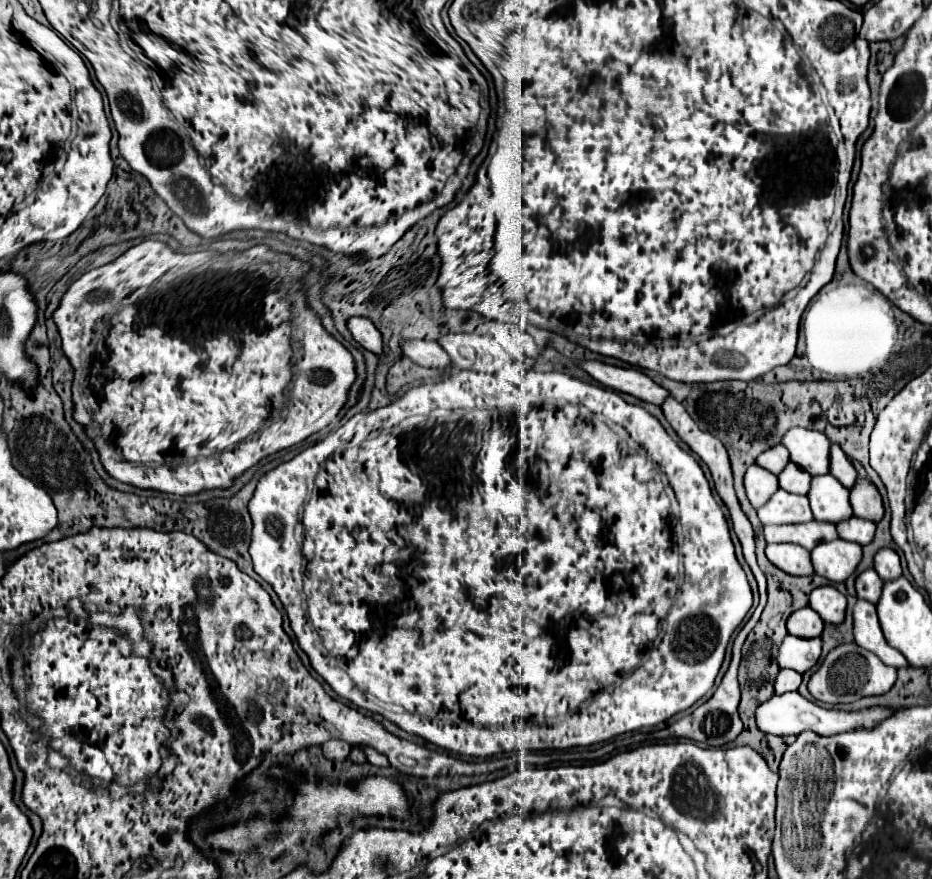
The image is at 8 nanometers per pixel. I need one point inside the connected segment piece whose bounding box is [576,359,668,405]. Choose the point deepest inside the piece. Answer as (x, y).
(632, 381)

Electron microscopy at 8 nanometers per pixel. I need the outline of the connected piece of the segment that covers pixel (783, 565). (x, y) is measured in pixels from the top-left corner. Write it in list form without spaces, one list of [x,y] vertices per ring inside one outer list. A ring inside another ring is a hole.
[[[772,543],[766,545],[766,557],[780,567],[782,571],[790,575],[812,575],[812,563],[810,563],[810,551],[800,545],[790,543]]]

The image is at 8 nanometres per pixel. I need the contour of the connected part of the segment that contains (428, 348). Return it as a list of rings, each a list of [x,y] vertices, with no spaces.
[[[402,339],[400,351],[404,357],[412,359],[414,363],[422,367],[440,367],[448,369],[452,363],[444,349],[436,341],[424,341],[424,339]]]

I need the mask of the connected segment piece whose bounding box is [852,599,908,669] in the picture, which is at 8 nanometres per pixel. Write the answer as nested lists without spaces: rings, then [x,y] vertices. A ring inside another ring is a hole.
[[[858,599],[854,605],[854,611],[852,611],[852,619],[854,619],[854,639],[860,647],[872,651],[886,665],[892,665],[896,669],[908,665],[906,657],[886,643],[880,623],[878,623],[878,617],[876,617],[874,603]]]

